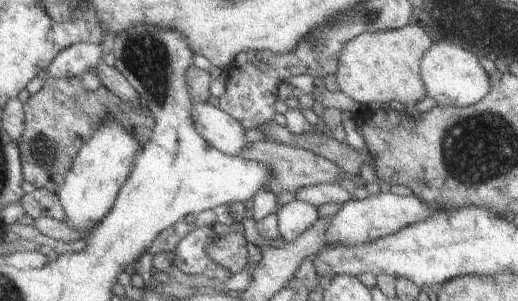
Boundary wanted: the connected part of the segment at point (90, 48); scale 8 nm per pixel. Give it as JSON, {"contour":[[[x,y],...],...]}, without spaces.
{"contour":[[[74,43],[63,48],[50,64],[46,66],[46,76],[50,78],[68,78],[94,68],[102,58],[100,44]]]}

